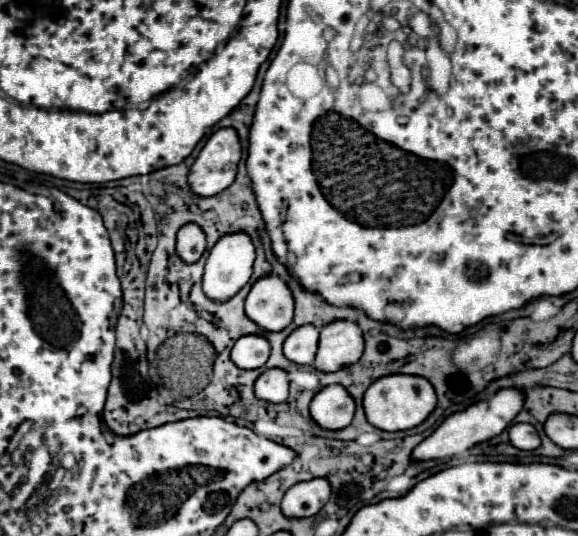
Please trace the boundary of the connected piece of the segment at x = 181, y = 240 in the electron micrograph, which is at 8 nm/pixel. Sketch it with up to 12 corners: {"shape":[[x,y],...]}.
{"shape":[[199,224],[177,232],[177,254],[197,262],[205,252],[205,232]]}

